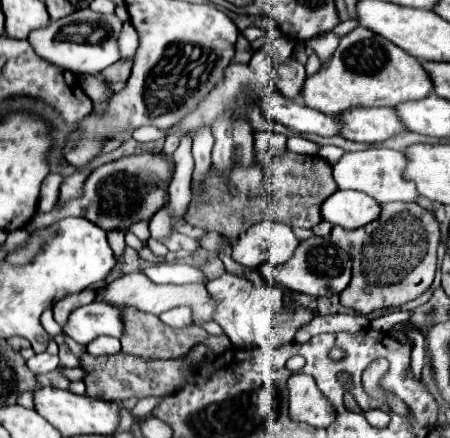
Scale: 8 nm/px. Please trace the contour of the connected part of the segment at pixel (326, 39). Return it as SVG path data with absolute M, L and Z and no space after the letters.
M326 32L326 34L320 34L320 36L316 36L316 38L310 38L310 40L306 42L306 44L310 46L305 48L306 54L310 56L314 50L314 52L320 56L322 64L324 64L324 60L328 60L328 56L332 54L332 50L336 48L338 40L340 40L340 38L338 38L336 34L332 34L332 32Z

